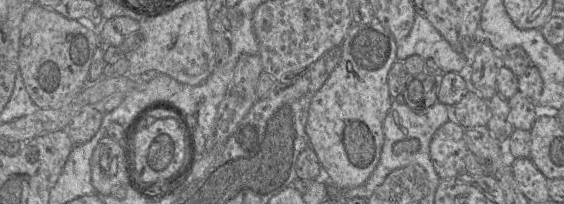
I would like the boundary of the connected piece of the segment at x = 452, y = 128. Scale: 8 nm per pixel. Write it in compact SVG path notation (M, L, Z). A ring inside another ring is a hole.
M454 119L442 124L430 142L430 159L441 180L449 180L464 172L464 159L469 150L465 129Z

